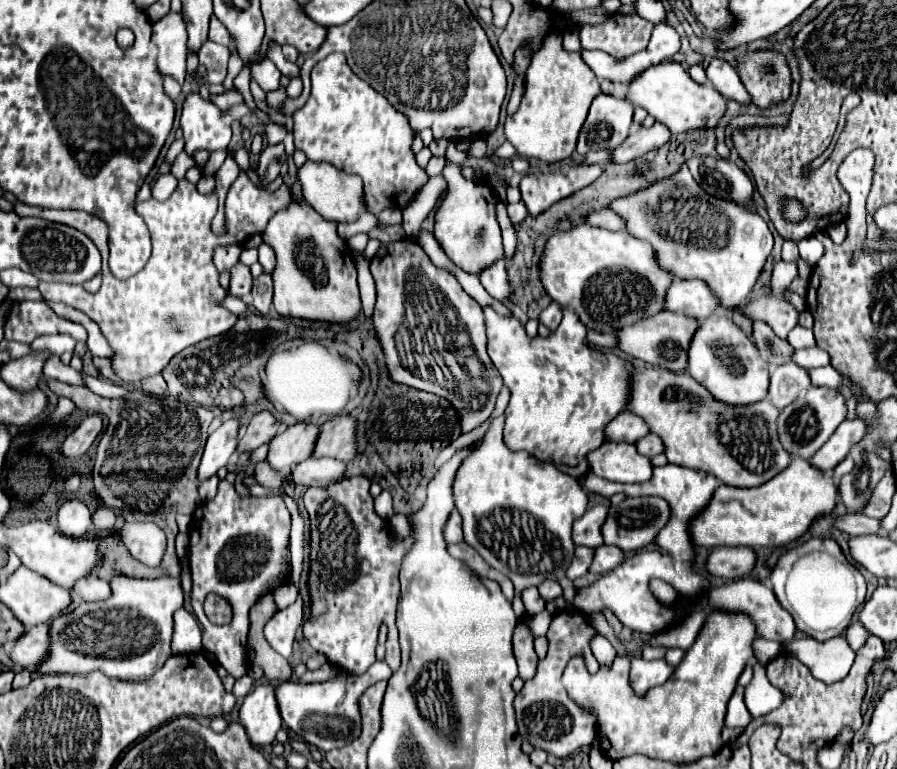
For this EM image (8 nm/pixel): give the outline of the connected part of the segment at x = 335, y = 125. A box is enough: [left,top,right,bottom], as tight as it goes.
[294,53,428,213]

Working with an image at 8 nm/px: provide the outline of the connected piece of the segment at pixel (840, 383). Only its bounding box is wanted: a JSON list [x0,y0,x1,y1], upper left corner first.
[808,365,844,387]

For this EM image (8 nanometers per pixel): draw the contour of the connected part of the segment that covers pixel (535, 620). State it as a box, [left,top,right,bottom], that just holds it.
[528,609,552,637]

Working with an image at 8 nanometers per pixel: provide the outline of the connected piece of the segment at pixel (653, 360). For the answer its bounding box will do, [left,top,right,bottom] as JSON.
[614,311,696,371]

